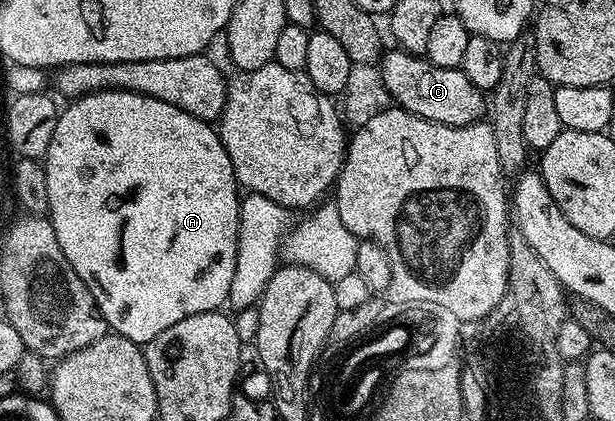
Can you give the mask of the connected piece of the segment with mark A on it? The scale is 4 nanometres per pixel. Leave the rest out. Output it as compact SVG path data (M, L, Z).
M101 89L95 93L85 93L82 97L73 98L67 105L70 106L67 109L65 106L58 114L56 131L52 131L52 143L48 143L44 158L50 204L48 220L56 231L56 239L68 263L72 263L72 271L76 271L76 275L80 275L88 287L107 326L117 336L132 339L145 347L149 341L156 339L156 335L180 323L180 319L188 319L188 315L221 310L227 304L232 273L236 266L240 186L234 178L232 159L228 159L228 151L218 136L217 128L209 121L188 115L188 111L180 111L180 107L172 107L172 103L164 103L164 99L123 89Z

